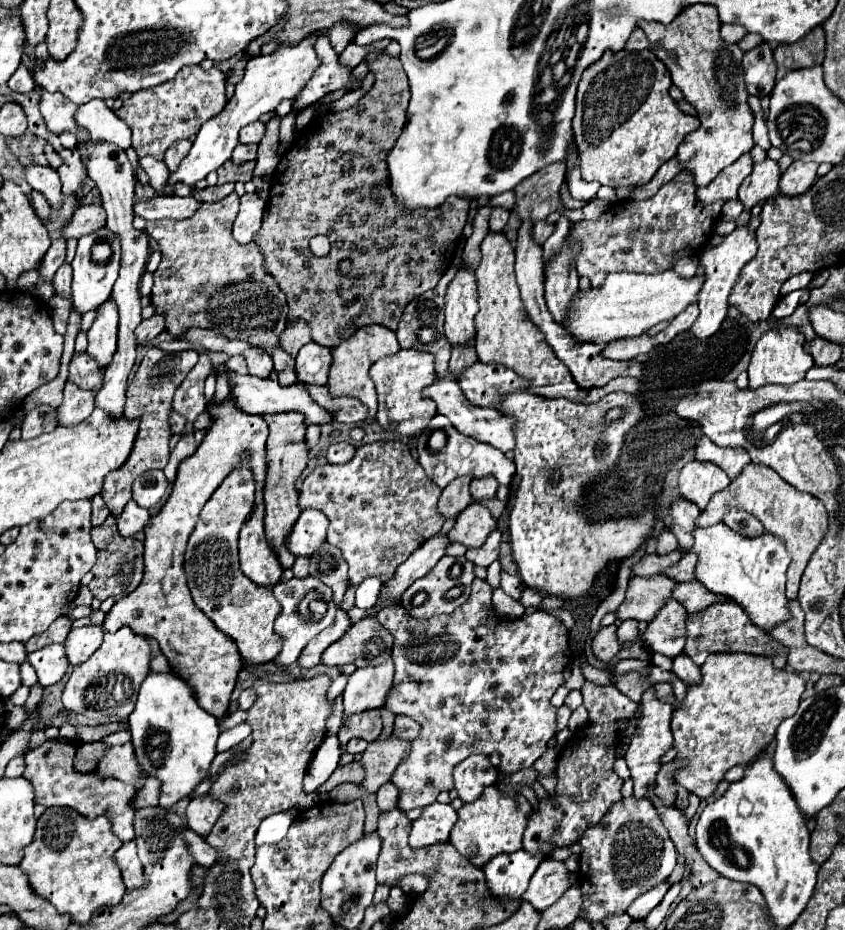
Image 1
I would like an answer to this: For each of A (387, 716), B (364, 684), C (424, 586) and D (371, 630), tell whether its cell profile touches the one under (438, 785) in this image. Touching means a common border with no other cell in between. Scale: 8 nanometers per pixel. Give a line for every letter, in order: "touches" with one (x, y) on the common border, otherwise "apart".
A: touches (390, 710)
B: touches (393, 680)
C: touches (414, 616)
D: touches (388, 631)

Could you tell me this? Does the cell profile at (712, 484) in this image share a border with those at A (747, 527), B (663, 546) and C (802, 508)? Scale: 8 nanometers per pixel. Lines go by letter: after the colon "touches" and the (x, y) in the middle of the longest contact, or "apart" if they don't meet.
A: apart
B: apart
C: touches (714, 494)

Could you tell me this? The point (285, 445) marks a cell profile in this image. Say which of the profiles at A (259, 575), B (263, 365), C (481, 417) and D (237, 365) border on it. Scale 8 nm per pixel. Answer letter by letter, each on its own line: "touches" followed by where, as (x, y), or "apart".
A: touches (264, 530)
B: apart
C: apart
D: apart

